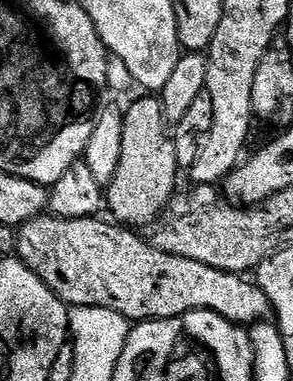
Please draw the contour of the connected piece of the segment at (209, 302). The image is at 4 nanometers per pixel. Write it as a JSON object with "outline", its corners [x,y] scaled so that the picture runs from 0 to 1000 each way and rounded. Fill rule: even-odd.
{"outline":[[[160,556],[130,572],[96,577],[58,596],[61,643],[55,672],[92,703],[174,761],[229,806],[324,803],[410,819],[447,848],[529,845],[628,829],[659,814],[720,814],[758,835],[826,861],[850,861],[925,832],[915,777],[884,756],[877,738],[823,719],[710,703],[676,682],[642,682],[628,672],[587,672],[546,661],[509,633],[478,625],[454,601],[420,598],[386,580],[345,583],[345,570],[317,572],[188,572]]]}

